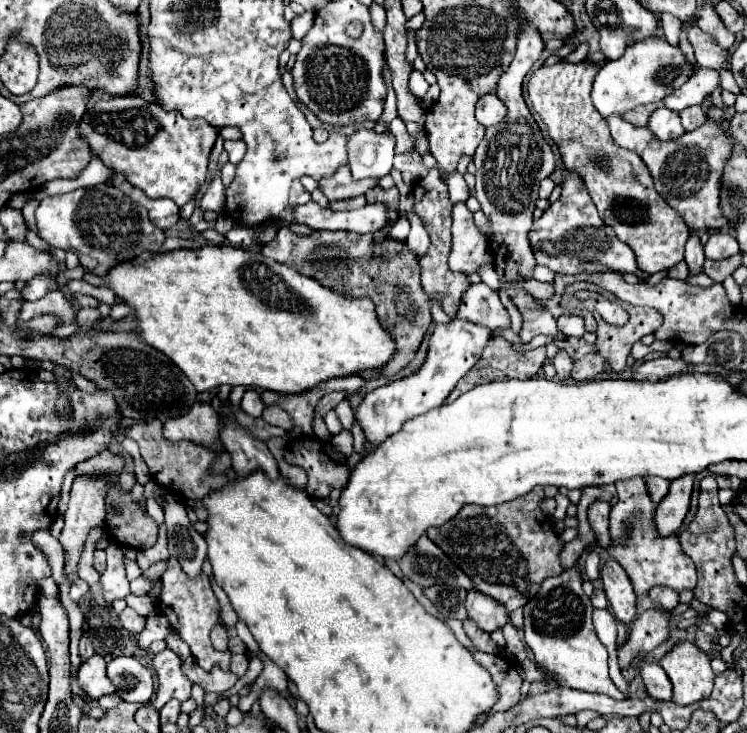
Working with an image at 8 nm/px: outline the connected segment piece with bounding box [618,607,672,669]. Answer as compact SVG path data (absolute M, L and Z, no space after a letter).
M652 607L634 621L630 639L618 649L620 669L632 667L640 655L652 651L670 637L670 617L672 615L664 613L660 607Z

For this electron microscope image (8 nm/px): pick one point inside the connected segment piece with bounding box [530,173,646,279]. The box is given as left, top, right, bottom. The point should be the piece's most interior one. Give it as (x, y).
(581, 242)

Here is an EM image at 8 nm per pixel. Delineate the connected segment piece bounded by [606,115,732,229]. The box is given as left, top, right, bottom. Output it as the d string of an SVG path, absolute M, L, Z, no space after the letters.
M622 115L606 117L614 141L630 151L636 151L648 165L656 191L674 207L690 229L722 229L728 221L720 213L720 177L724 161L730 157L730 137L716 129L716 121L706 121L694 131L684 133L676 141L660 141L650 133L648 127L636 127Z

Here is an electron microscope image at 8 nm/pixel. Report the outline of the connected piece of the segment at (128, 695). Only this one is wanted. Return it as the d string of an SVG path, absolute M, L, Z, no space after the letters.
M116 657L108 663L108 677L116 685L116 693L130 703L144 703L154 693L152 671L132 657Z

